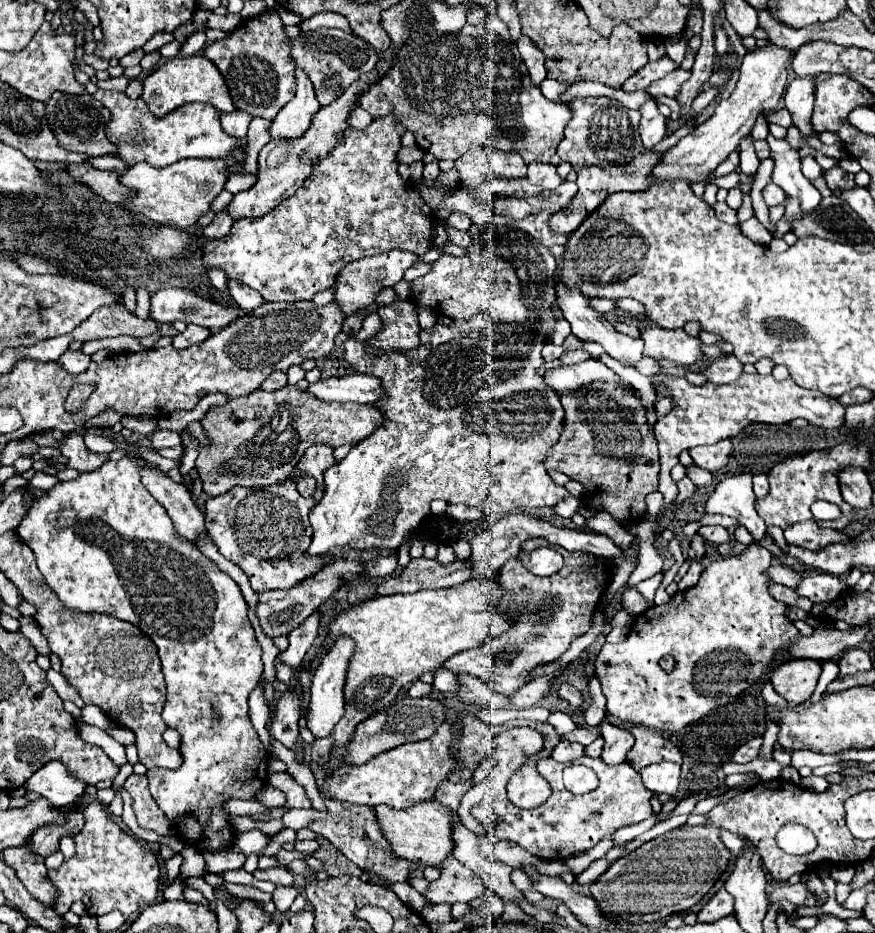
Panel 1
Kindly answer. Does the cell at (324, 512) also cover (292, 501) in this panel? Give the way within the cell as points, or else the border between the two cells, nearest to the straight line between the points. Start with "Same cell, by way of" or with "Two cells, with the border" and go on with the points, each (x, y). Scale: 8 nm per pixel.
Two cells, with the border (326, 471), (324, 472), (324, 497), (316, 507), (313, 507), (309, 515), (314, 538), (312, 538), (311, 546), (308, 549)

